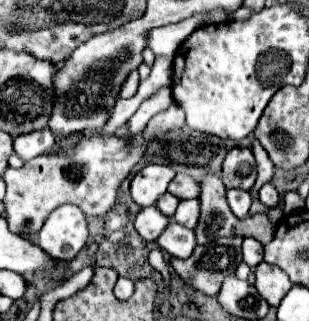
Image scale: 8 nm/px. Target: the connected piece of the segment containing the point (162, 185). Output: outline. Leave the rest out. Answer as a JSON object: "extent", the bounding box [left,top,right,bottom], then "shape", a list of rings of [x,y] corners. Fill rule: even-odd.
{"extent":[130,164,176,206],"shape":[[[150,164],[144,166],[134,178],[130,186],[130,194],[136,204],[152,206],[166,190],[168,184],[174,180],[176,172],[164,164]]]}

